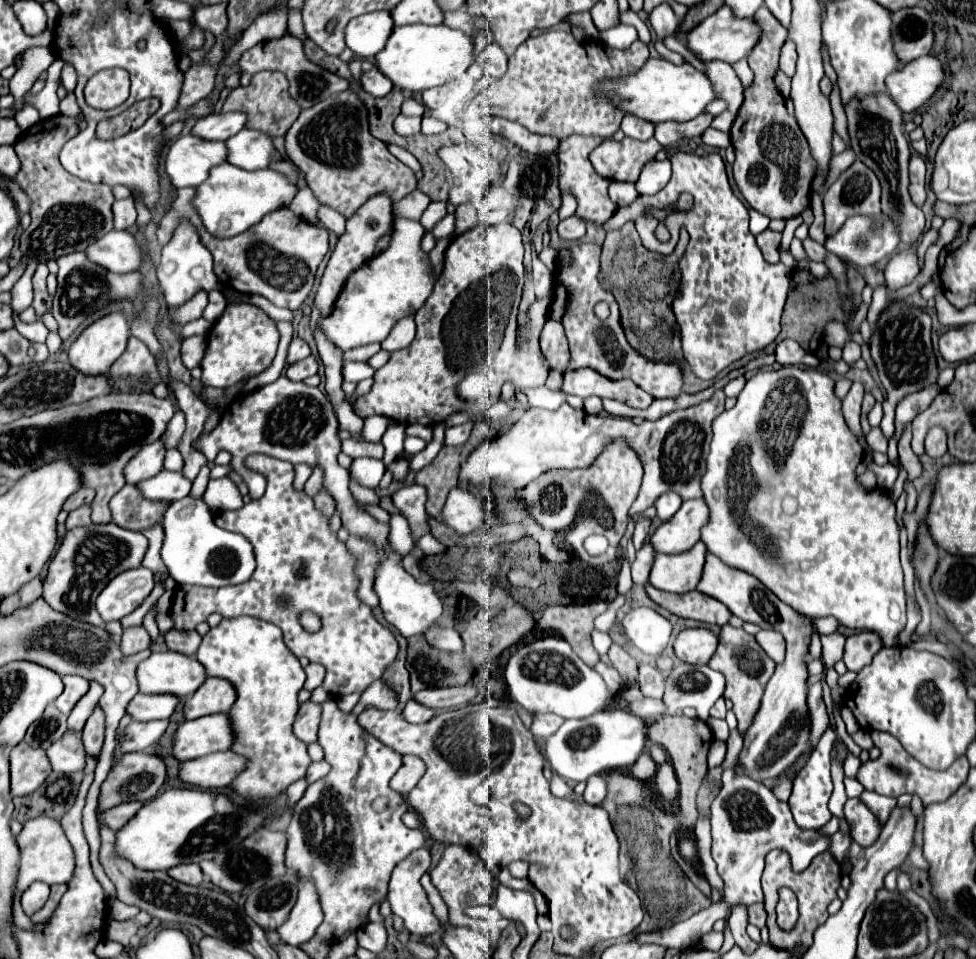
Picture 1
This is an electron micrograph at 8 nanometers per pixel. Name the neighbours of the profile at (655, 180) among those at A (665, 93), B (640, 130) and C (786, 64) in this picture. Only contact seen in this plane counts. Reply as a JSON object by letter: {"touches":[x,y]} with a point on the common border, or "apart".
{"A":"apart","B":"apart","C":"apart"}

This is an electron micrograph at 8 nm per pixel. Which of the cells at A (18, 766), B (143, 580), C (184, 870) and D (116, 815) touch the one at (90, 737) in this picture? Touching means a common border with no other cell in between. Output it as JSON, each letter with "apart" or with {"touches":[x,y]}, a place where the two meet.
{"A":"apart","B":"apart","C":"apart","D":"apart"}

